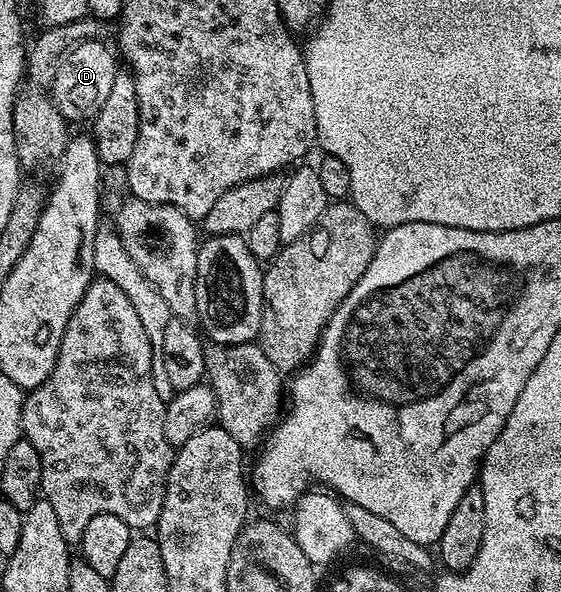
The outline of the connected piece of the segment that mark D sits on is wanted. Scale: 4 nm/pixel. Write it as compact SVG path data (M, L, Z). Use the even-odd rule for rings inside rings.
M104 41L80 42L60 60L56 75L52 77L51 97L59 112L70 123L88 123L94 119L103 106L103 102L110 95L111 86L119 71L119 62L114 51L105 47Z

